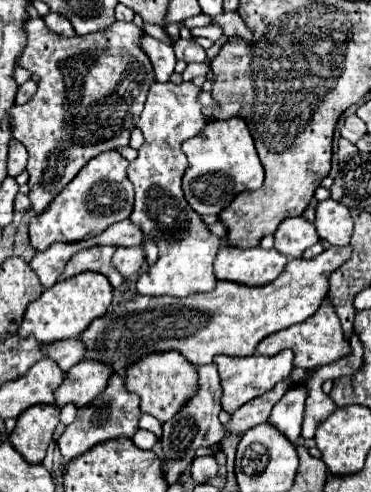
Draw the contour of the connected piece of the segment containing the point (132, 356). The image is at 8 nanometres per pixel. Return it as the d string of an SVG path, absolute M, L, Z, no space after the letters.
M330 247L316 259L294 259L270 285L246 287L232 281L218 281L214 291L196 293L190 297L142 297L124 301L110 311L78 339L86 347L82 359L94 359L110 365L114 373L124 373L134 361L164 351L178 351L192 365L200 367L212 363L216 355L248 357L254 355L260 339L282 331L290 325L302 323L316 313L322 299L328 295L328 277L346 259L350 259L352 247Z

